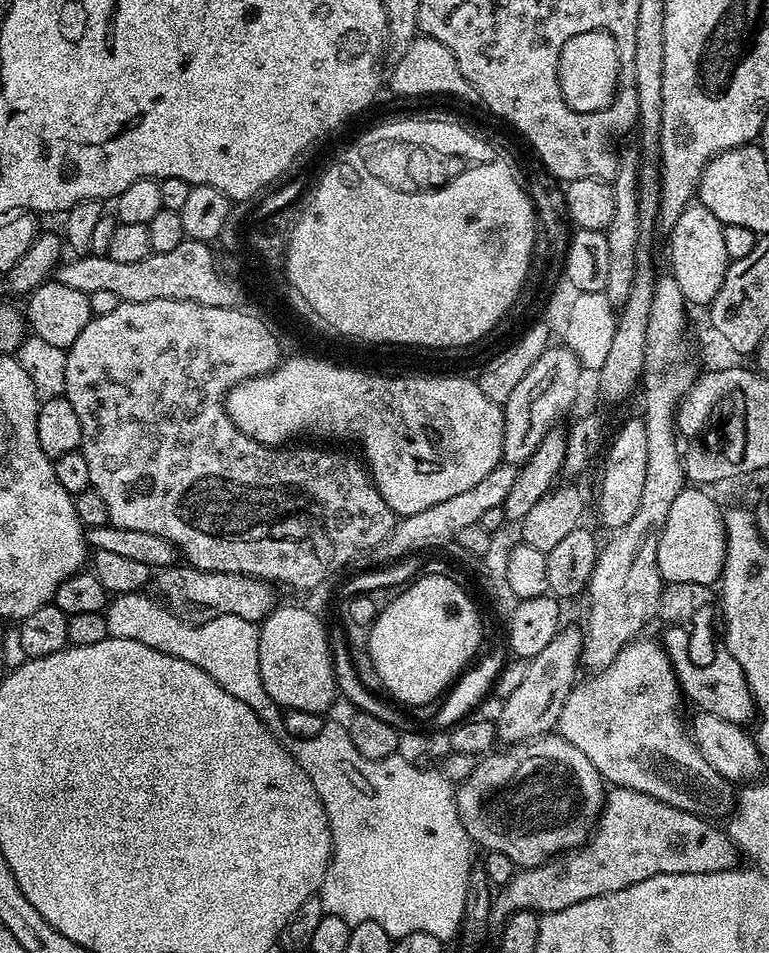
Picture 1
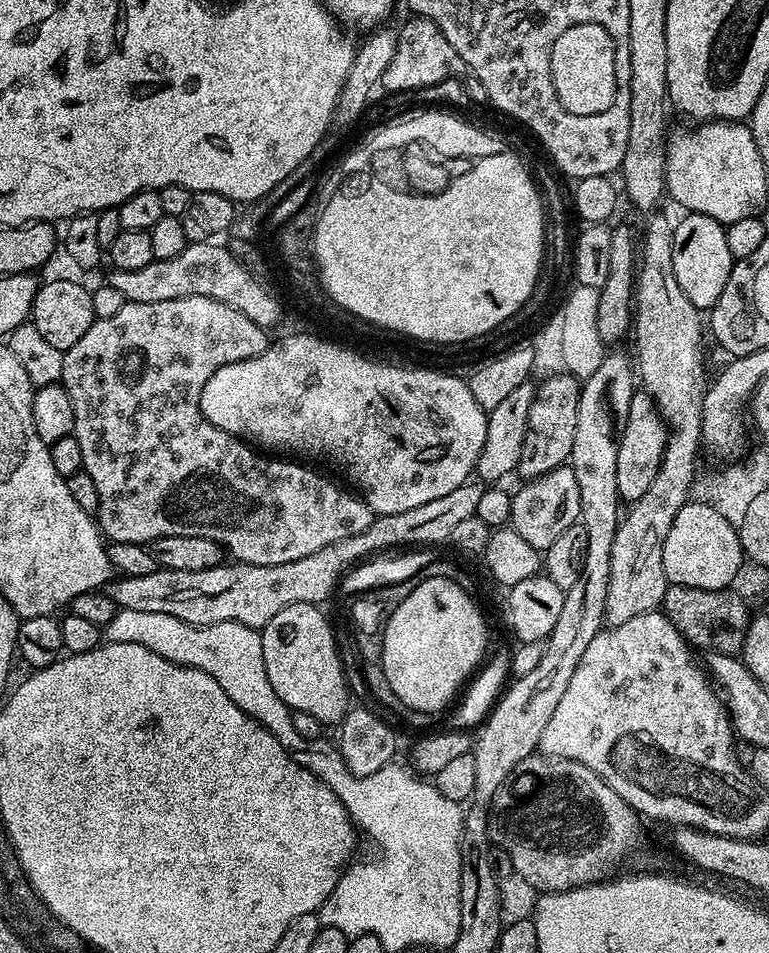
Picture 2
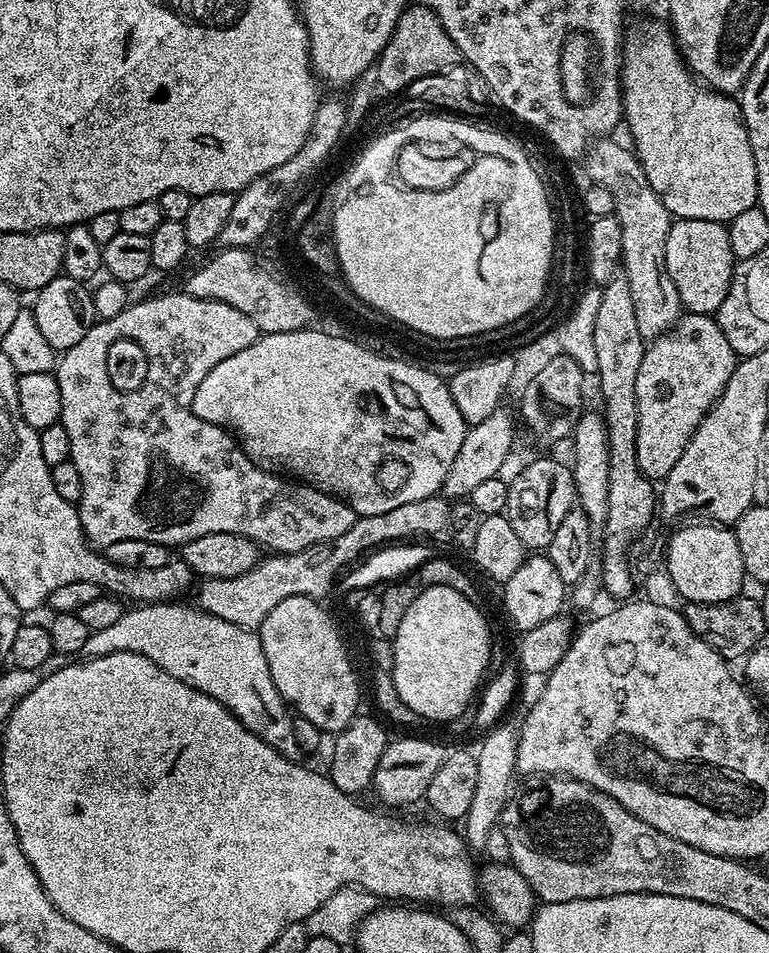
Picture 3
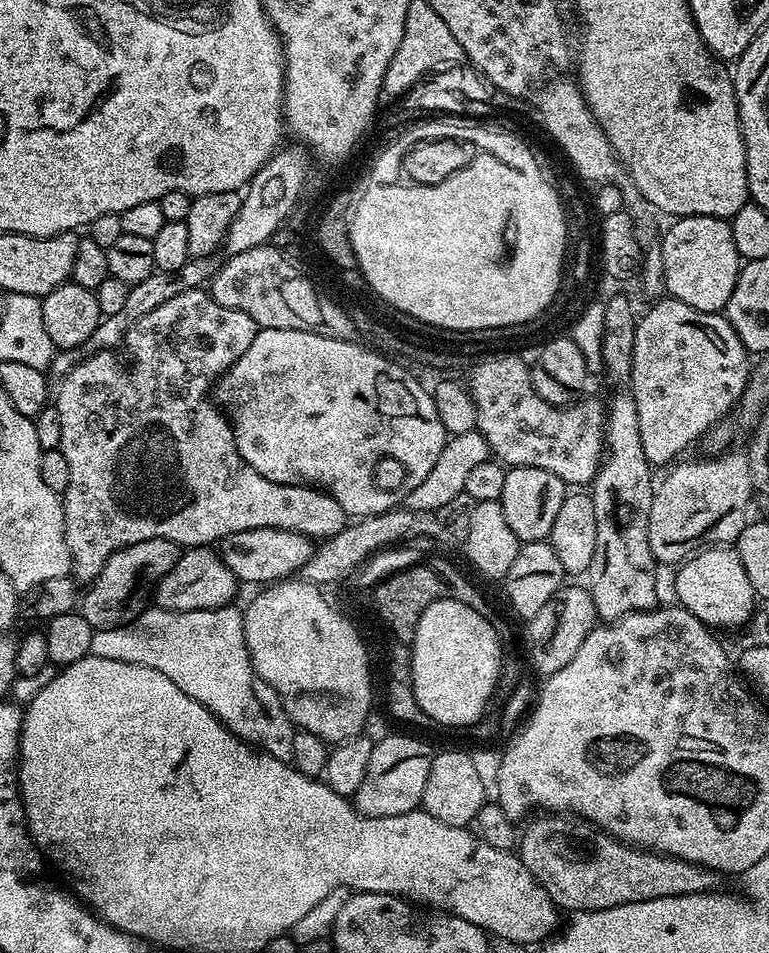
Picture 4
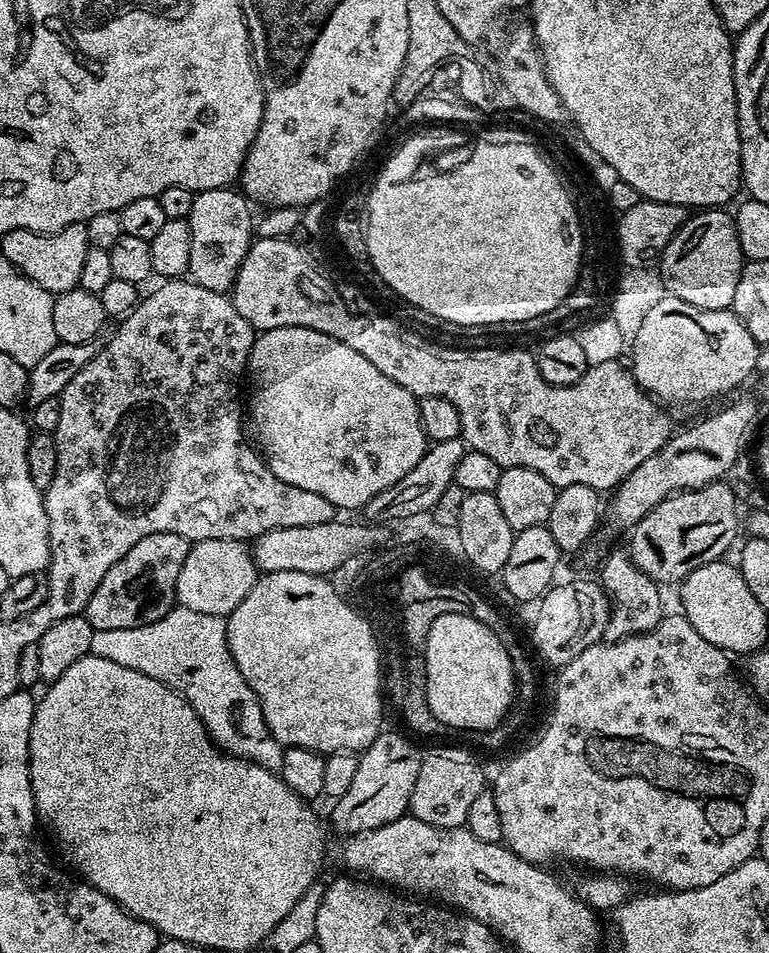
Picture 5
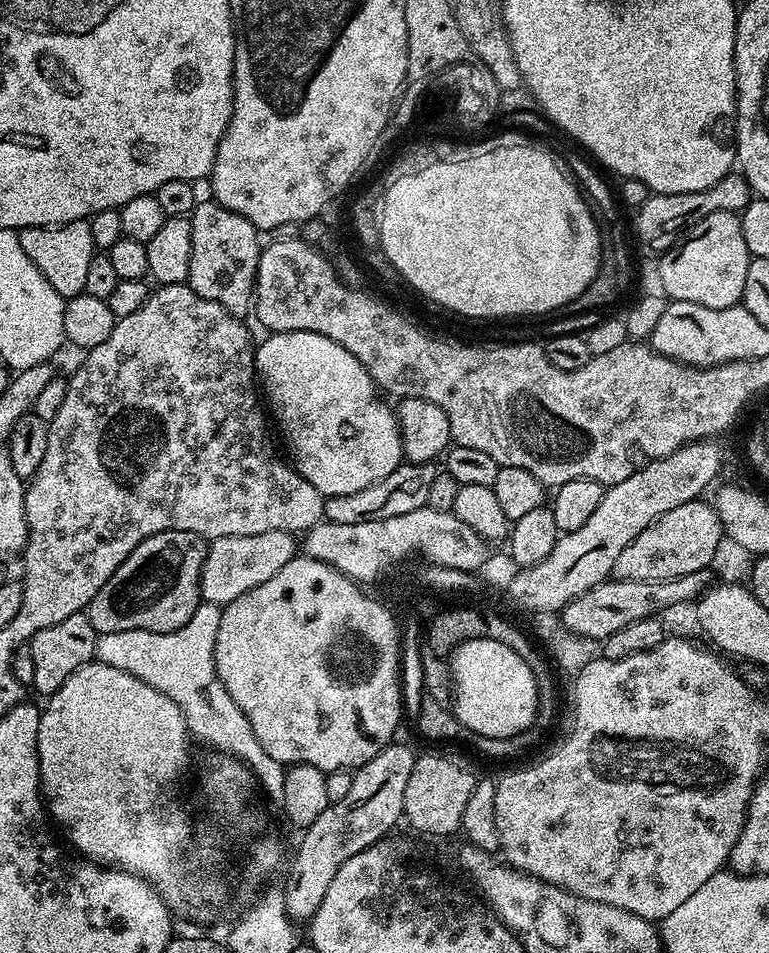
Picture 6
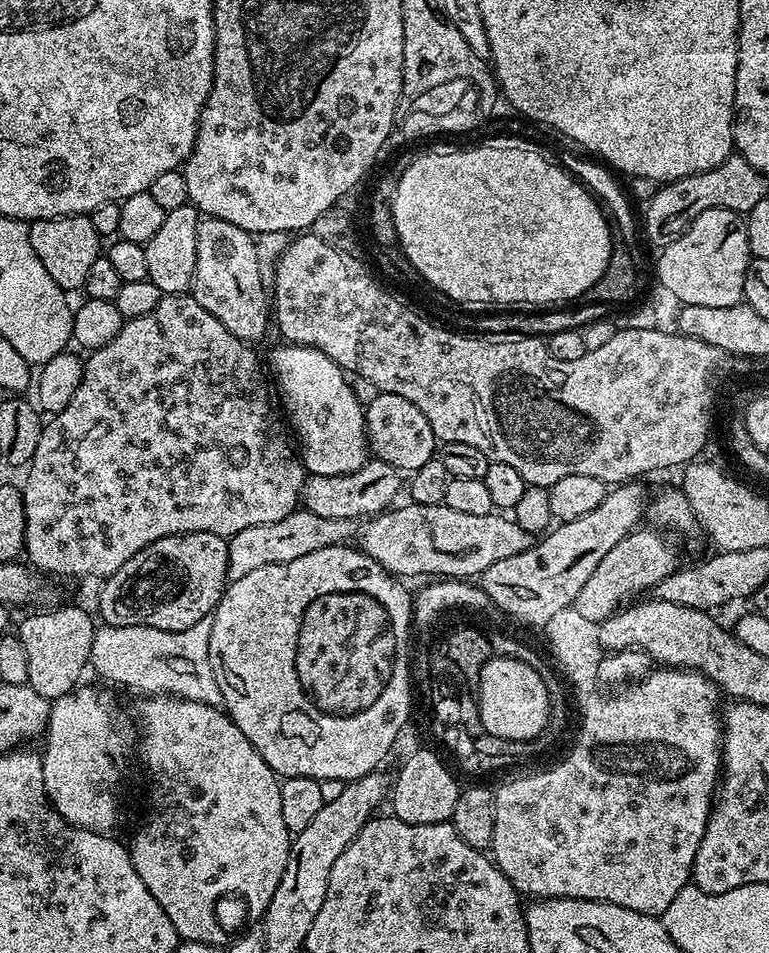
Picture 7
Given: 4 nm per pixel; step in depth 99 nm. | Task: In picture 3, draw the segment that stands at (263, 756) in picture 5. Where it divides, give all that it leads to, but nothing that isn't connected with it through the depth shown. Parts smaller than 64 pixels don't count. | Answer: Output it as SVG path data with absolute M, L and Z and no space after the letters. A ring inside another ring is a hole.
M184 602L129 607L129 612L121 611L118 622L89 631L83 655L91 658L119 652L142 654L166 674L174 674L178 682L186 682L186 686L222 702L250 734L274 746L285 758L299 761L302 753L294 739L293 713L278 694L274 678L270 678L259 635L253 629L234 626L234 622L203 612L199 606L191 607L187 608Z

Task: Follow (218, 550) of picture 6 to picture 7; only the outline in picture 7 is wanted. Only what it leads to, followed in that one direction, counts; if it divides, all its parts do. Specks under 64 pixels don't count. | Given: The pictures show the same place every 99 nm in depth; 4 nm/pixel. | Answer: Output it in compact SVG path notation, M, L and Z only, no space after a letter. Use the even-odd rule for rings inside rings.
M297 510L278 522L266 522L262 526L250 526L246 530L238 530L228 540L228 578L229 581L243 578L250 574L250 570L259 570L262 566L274 566L282 562L294 562L294 558L302 558L302 554L314 554L314 550L329 548L335 544L343 545L345 542L357 535L358 524L355 520L346 518L322 518L318 514L307 510Z

